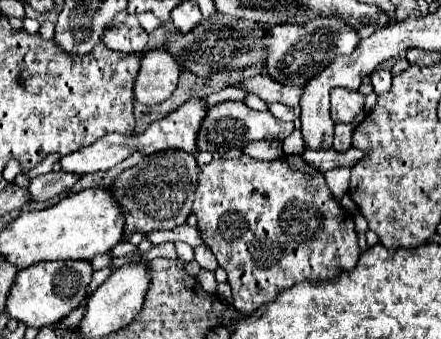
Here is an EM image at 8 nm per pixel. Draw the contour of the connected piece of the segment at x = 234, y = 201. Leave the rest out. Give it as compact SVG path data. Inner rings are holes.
M242 155L240 159L224 159L224 161L212 161L206 167L202 167L200 177L198 177L198 187L196 187L196 199L194 199L194 207L192 207L194 215L198 217L198 229L202 233L204 243L212 249L212 253L218 259L218 265L226 269L228 273L228 283L232 287L232 297L234 297L234 307L242 313L242 315L250 315L252 311L256 311L260 305L274 301L274 297L292 287L294 283L302 283L304 279L310 281L324 281L324 279L334 279L338 275L338 271L350 271L356 267L356 261L360 257L360 247L358 247L358 239L356 239L356 231L354 231L354 219L348 211L344 211L340 207L340 203L334 199L334 195L330 193L330 189L326 187L326 181L322 177L320 171L316 171L314 167L310 167L300 155L284 155L280 159L274 161L256 161L248 155Z

